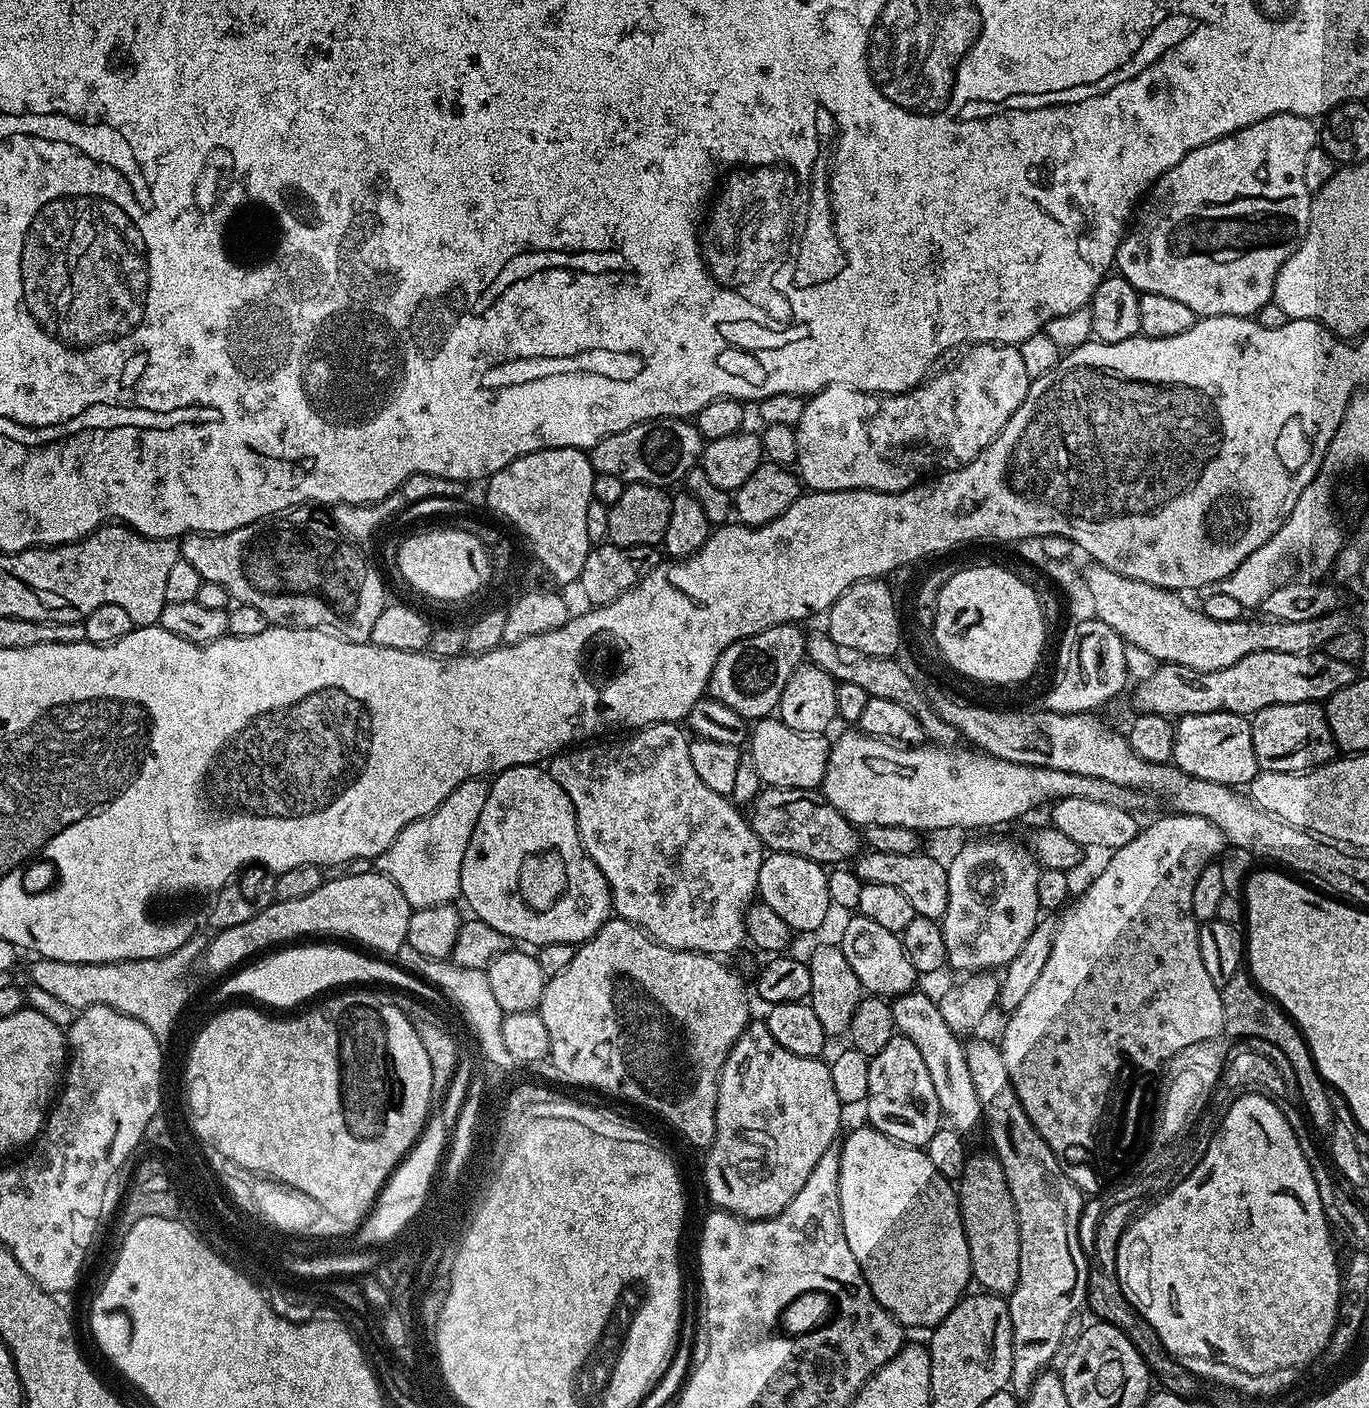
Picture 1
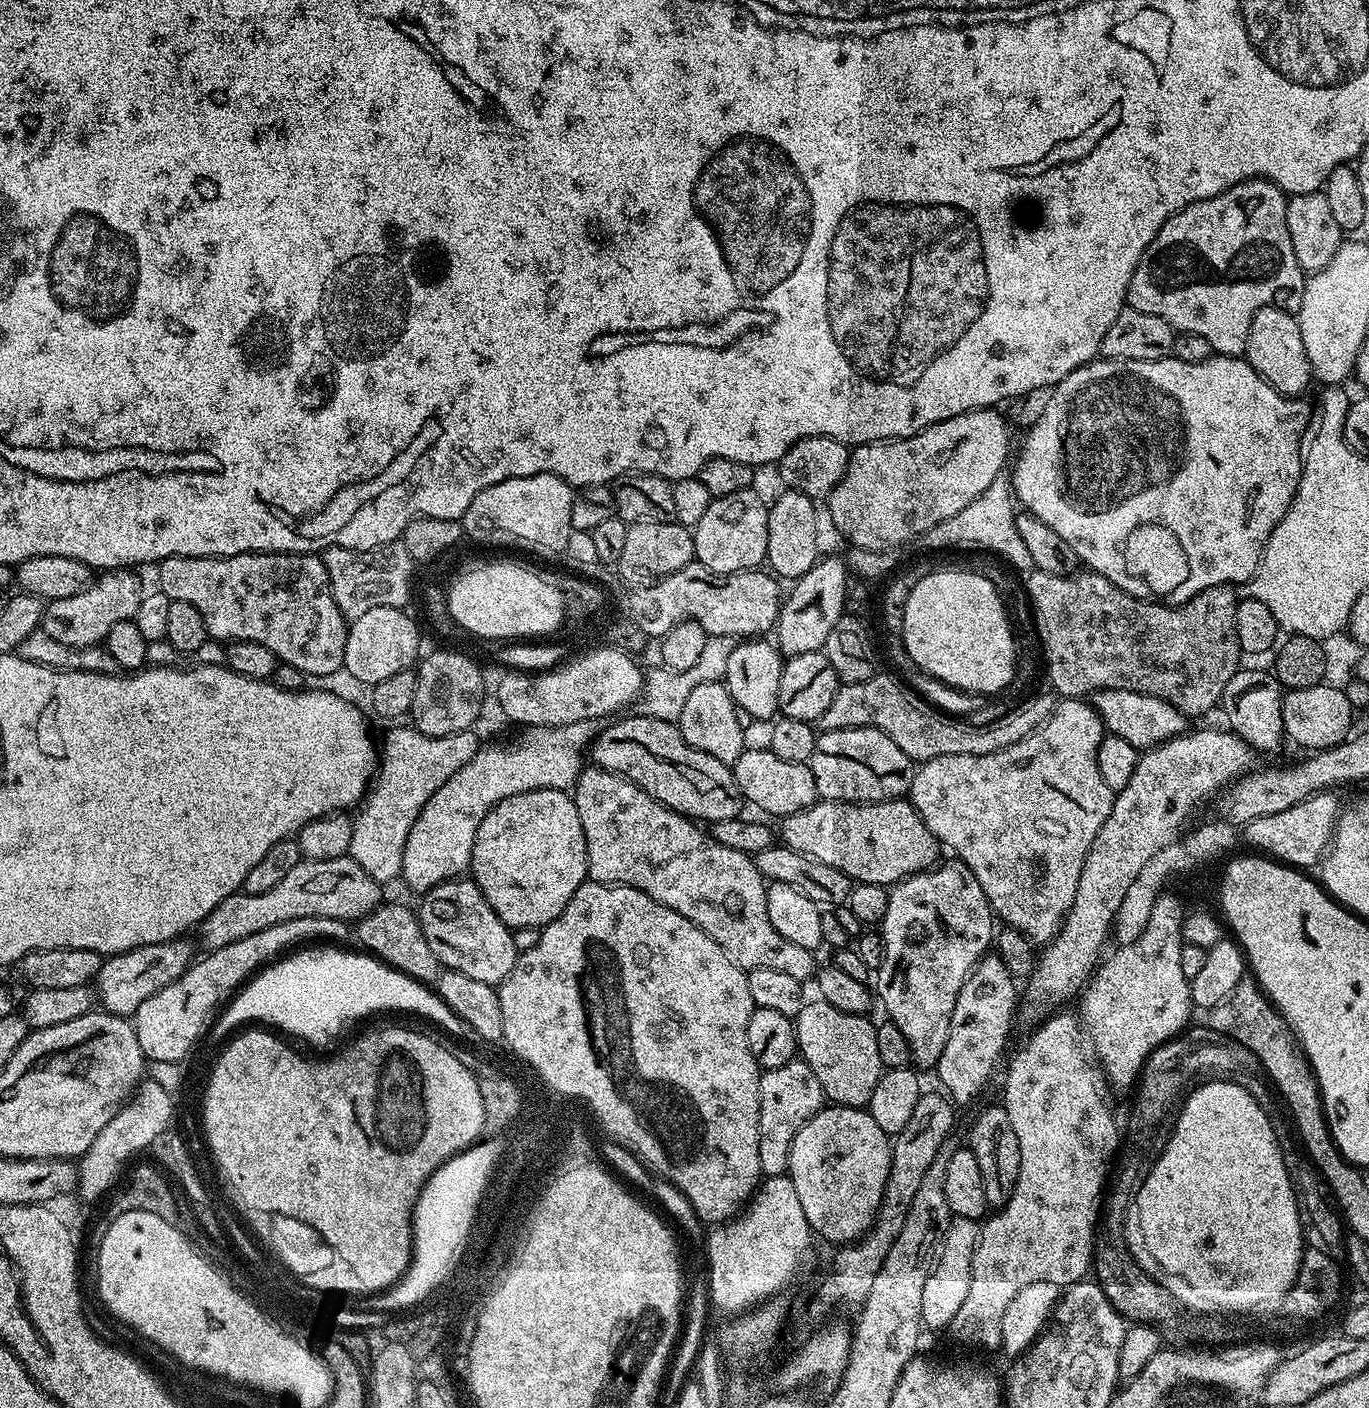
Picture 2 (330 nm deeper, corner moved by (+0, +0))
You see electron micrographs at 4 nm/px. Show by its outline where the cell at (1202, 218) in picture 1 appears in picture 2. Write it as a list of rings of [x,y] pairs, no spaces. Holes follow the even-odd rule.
[[[1257,178],[1255,180],[1244,180],[1214,198],[1206,198],[1186,206],[1165,222],[1162,230],[1158,230],[1154,242],[1150,242],[1150,246],[1142,254],[1142,258],[1128,283],[1127,307],[1134,310],[1142,310],[1142,314],[1154,314],[1154,318],[1162,318],[1177,333],[1185,332],[1186,334],[1204,336],[1206,342],[1210,342],[1213,353],[1221,356],[1243,357],[1246,350],[1246,342],[1250,338],[1250,322],[1259,308],[1267,304],[1275,304],[1277,308],[1284,308],[1294,314],[1302,306],[1306,274],[1302,270],[1302,266],[1298,266],[1298,257],[1294,254],[1294,242],[1290,242],[1290,230],[1286,230],[1287,205],[1288,196],[1277,184]]]

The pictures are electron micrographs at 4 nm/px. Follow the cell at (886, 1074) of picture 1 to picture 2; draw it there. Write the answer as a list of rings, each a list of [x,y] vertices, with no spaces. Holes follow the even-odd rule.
[[[941,863],[926,872],[917,872],[915,876],[909,876],[895,885],[888,893],[886,914],[878,925],[880,937],[884,940],[884,957],[882,966],[874,972],[874,992],[877,997],[880,995],[880,1000],[888,1011],[887,1019],[898,1026],[906,1042],[910,1042],[912,1064],[917,1069],[935,1069],[940,1061],[942,1050],[946,1050],[946,1038],[950,1034],[954,1002],[958,1002],[958,994],[973,966],[994,944],[994,913],[978,878],[974,878],[965,864],[951,863]]]

